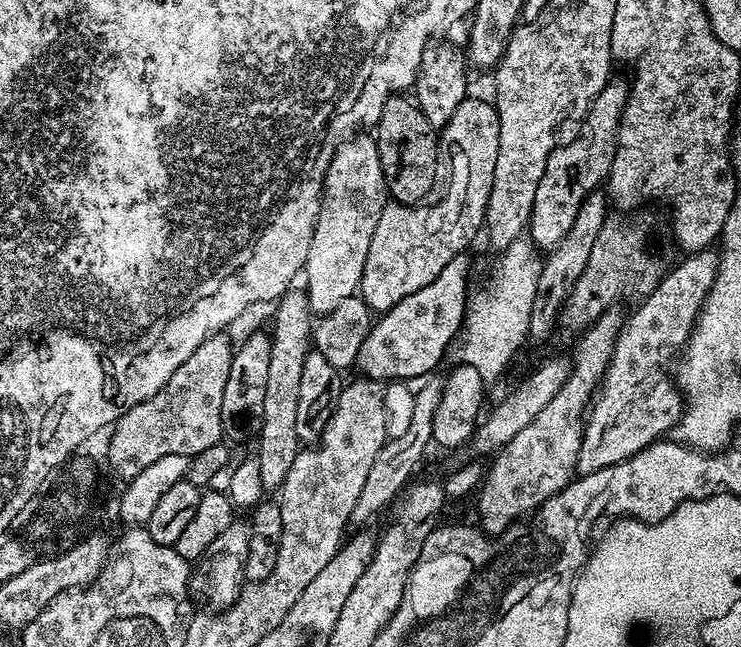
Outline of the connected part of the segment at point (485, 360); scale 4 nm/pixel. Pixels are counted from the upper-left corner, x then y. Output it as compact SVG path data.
M517 239L499 253L500 258L483 294L473 293L469 297L460 331L460 358L478 370L487 383L492 384L501 376L516 350L527 341L530 310L537 292L539 265L536 255L529 239Z

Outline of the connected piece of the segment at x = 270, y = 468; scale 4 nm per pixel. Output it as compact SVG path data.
M293 286L275 301L276 317L270 329L270 368L267 371L266 396L263 403L261 426L258 433L260 445L254 458L260 467L260 477L265 489L276 490L283 484L294 458L302 450L302 441L296 436L298 420L298 386L302 382L302 366L310 350L310 335L314 313L303 287Z

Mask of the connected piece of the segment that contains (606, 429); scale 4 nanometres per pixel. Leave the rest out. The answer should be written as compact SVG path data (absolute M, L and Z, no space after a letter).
M712 250L693 252L683 259L664 275L651 294L635 305L636 313L623 321L606 374L586 413L576 463L579 475L630 459L647 444L667 437L680 421L682 393L669 369L664 369L664 363L675 348L680 350L687 345L720 265L719 255Z

